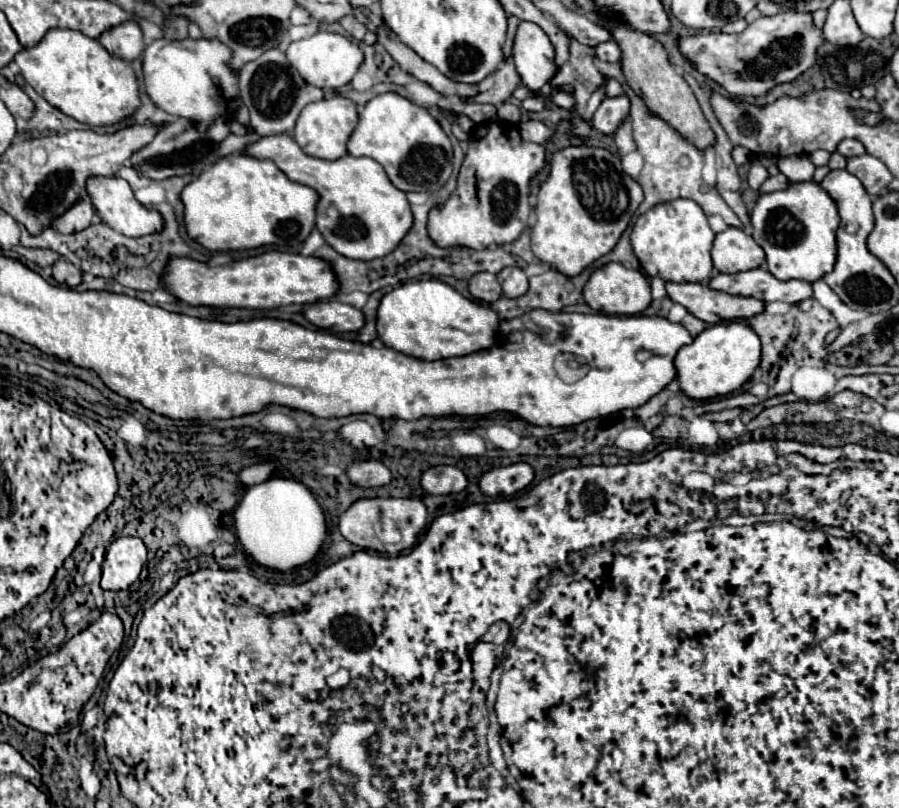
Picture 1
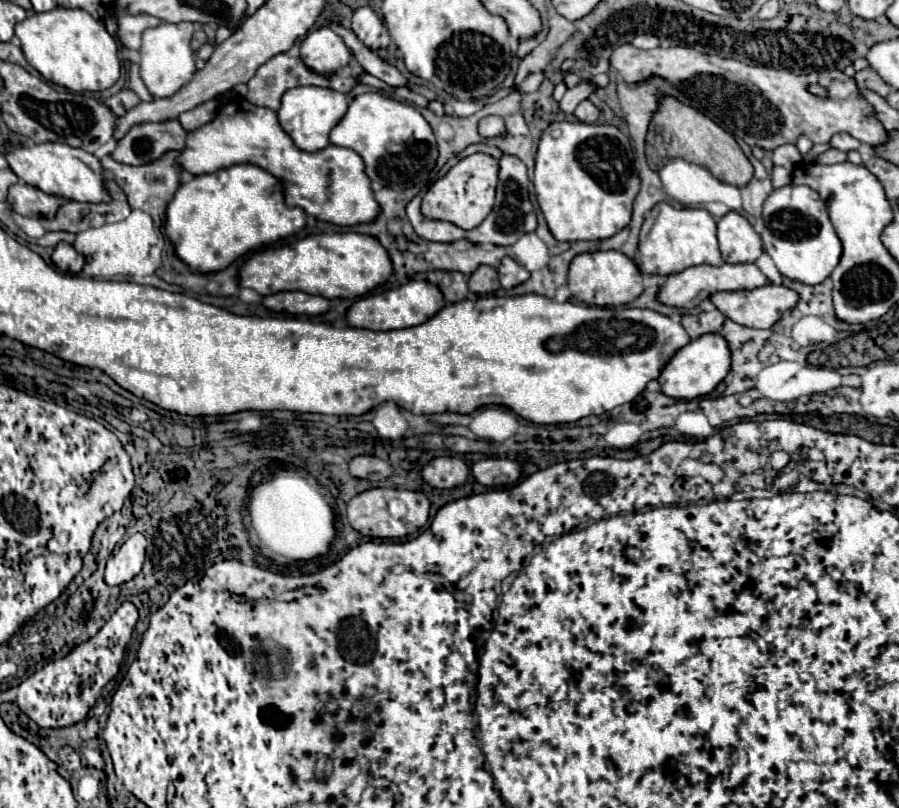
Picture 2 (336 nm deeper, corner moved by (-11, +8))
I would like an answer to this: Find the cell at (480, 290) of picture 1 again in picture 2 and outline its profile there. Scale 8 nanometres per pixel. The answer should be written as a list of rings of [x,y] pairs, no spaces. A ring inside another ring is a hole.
[[[481,265],[469,279],[469,289],[477,295],[489,295],[495,293],[501,287],[497,279],[497,269],[489,265]]]

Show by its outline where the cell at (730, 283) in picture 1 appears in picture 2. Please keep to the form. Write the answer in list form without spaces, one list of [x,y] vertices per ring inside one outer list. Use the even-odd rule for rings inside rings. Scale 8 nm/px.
[[[723,263],[719,267],[697,265],[697,267],[689,267],[685,271],[681,271],[681,273],[665,277],[665,283],[659,289],[659,301],[665,303],[665,305],[675,305],[675,307],[691,309],[691,307],[697,307],[703,299],[707,299],[709,295],[713,295],[717,291],[757,289],[757,287],[763,287],[763,285],[769,285],[769,283],[771,281],[761,273],[761,269],[755,263],[739,263],[739,265]]]

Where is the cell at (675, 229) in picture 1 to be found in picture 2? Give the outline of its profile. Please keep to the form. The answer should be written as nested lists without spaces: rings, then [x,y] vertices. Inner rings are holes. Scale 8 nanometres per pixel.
[[[657,203],[645,217],[639,233],[641,267],[651,275],[673,275],[693,265],[721,265],[721,253],[717,245],[717,223],[705,209],[673,207],[669,203]]]

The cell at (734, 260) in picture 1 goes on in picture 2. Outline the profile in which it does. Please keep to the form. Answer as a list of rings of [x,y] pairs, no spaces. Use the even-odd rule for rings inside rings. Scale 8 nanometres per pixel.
[[[731,211],[717,223],[719,249],[725,263],[755,263],[763,253],[763,241],[751,223]]]

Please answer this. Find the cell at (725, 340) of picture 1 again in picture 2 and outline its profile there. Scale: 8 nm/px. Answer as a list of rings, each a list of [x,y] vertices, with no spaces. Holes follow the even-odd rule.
[[[705,333],[695,341],[687,343],[681,351],[677,351],[677,355],[661,371],[657,381],[665,395],[691,401],[715,391],[715,387],[727,377],[729,367],[731,367],[731,355],[729,355],[729,343],[725,343],[725,337],[717,333]]]

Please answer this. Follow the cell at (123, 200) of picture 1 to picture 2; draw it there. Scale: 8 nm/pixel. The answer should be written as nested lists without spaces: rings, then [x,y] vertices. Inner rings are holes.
[[[41,143],[33,147],[11,147],[7,153],[9,167],[13,173],[23,179],[25,183],[41,189],[43,193],[65,197],[71,201],[81,203],[107,203],[111,201],[111,195],[105,187],[103,167],[101,161],[87,151],[81,151],[77,147],[69,147],[65,143]]]

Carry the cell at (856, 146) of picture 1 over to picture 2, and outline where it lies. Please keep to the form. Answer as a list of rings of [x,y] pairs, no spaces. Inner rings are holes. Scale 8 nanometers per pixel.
[[[837,133],[831,139],[831,147],[841,149],[841,151],[853,151],[853,149],[859,149],[861,143],[857,139],[853,139],[849,133]]]

